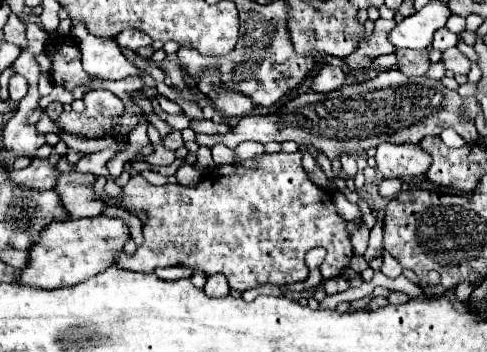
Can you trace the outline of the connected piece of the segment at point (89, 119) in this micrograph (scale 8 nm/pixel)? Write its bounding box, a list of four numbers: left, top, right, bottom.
[54,90,123,138]

